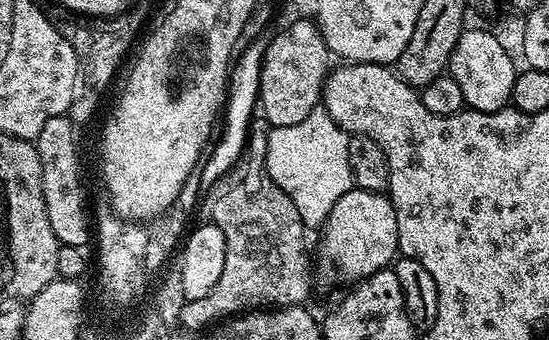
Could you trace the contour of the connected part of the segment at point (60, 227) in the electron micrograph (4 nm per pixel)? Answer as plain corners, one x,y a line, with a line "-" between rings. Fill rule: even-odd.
71,115
50,118
42,126
34,141
42,166
42,190
46,202
46,218
50,218
50,230
66,247
83,249
90,240
90,216
84,209
84,188
80,185
80,148
76,145
77,125

